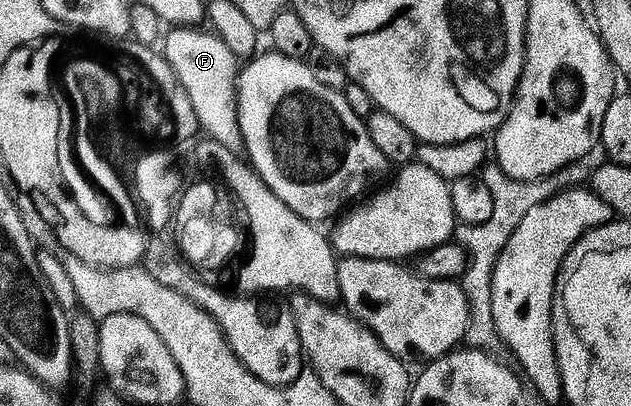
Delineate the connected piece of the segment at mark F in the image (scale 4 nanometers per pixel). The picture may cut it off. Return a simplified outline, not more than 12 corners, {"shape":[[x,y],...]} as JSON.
{"shape":[[172,27],[165,55],[198,127],[238,153],[237,53]]}

